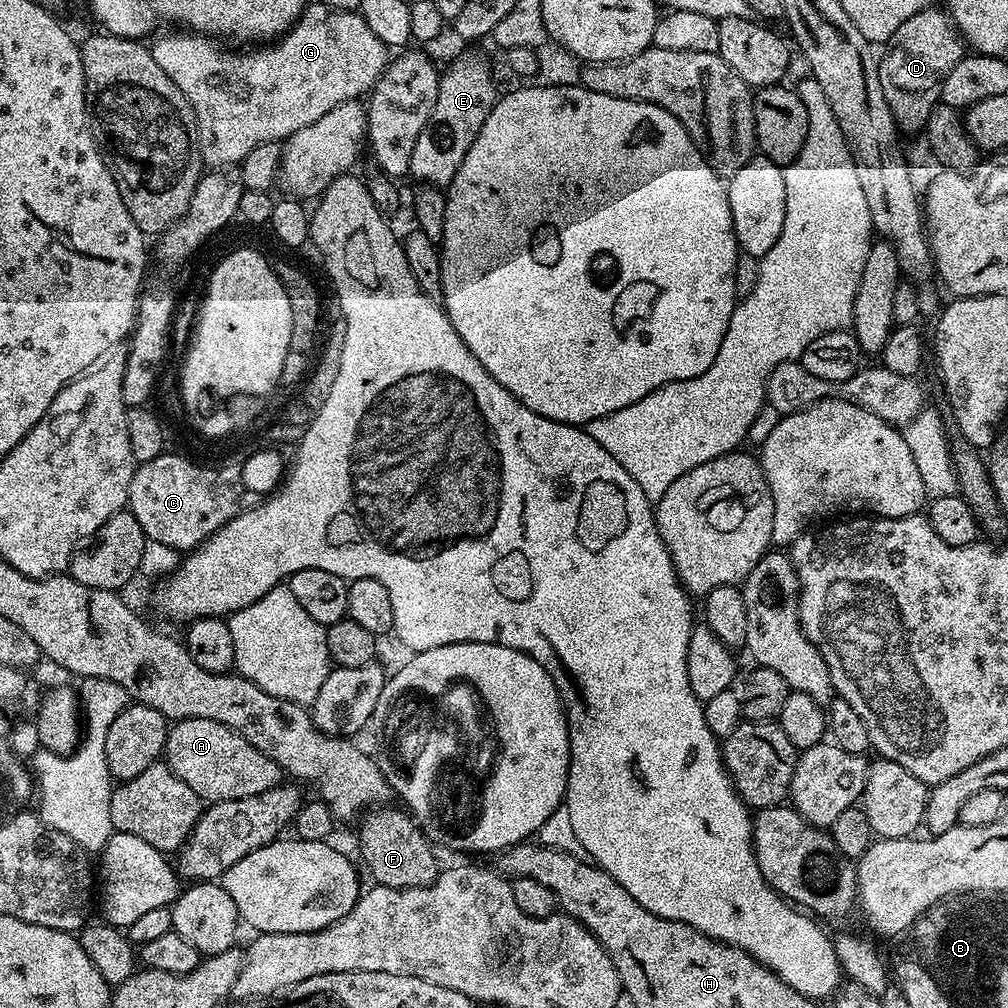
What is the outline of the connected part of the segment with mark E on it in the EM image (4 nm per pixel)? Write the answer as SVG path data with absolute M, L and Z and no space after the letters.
M460 56L448 69L443 69L438 102L434 102L430 122L422 134L418 134L418 142L410 158L408 171L411 177L420 179L428 186L448 185L454 174L458 174L458 166L462 166L462 158L466 158L470 146L474 146L474 138L478 138L486 118L490 118L497 99L498 91L492 81L492 72L482 57Z

